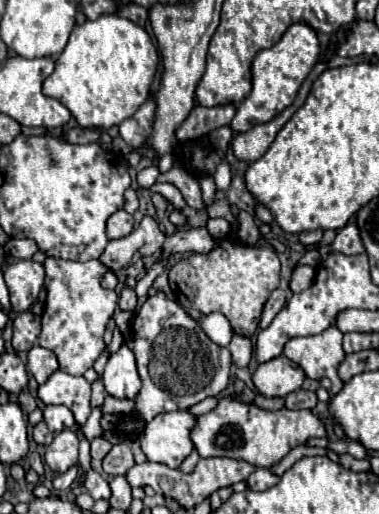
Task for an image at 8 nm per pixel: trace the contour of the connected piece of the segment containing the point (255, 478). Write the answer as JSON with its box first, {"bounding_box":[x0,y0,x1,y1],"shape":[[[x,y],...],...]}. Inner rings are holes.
{"bounding_box":[247,469,279,491],"shape":[[[257,469],[253,475],[249,475],[247,487],[251,491],[265,491],[265,489],[273,487],[277,481],[279,481],[279,477],[275,477],[269,469]]]}

